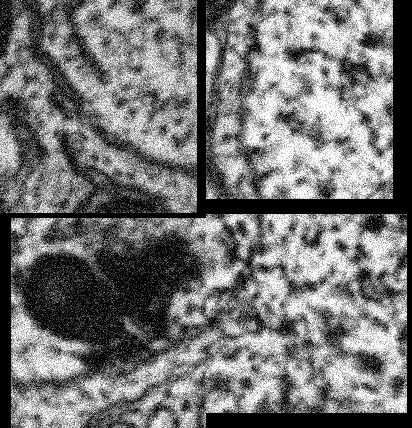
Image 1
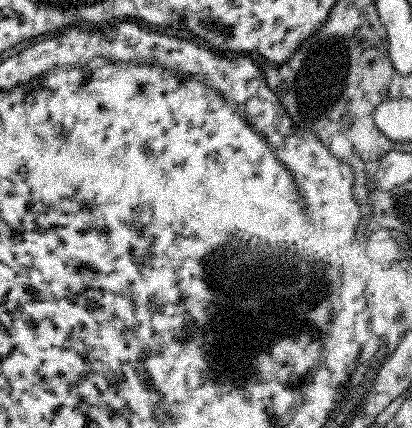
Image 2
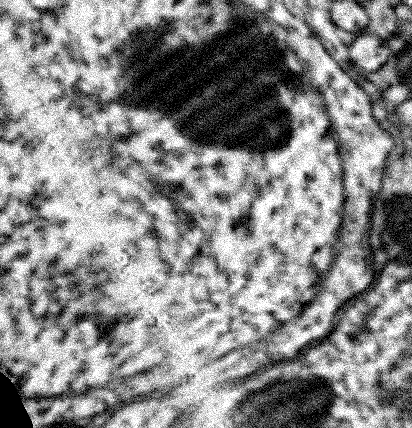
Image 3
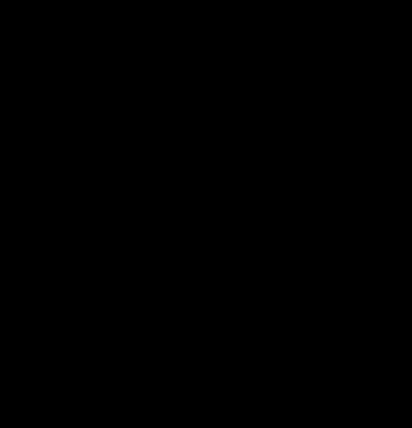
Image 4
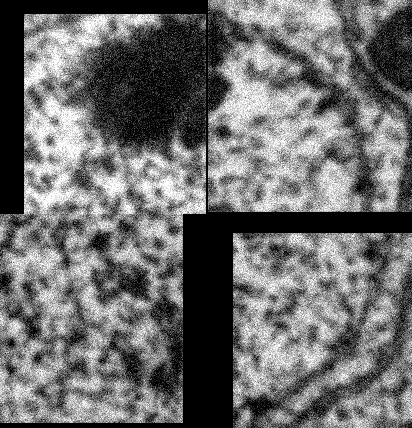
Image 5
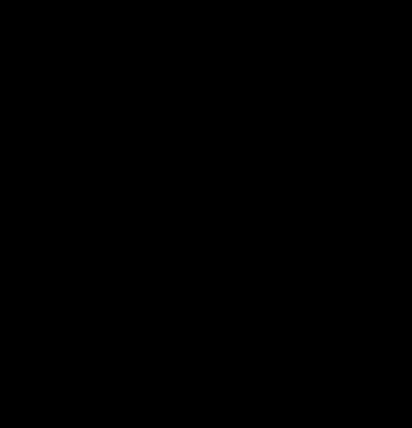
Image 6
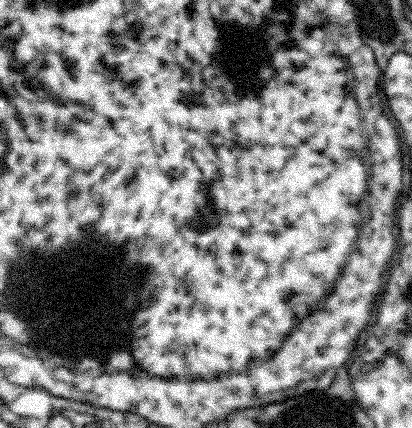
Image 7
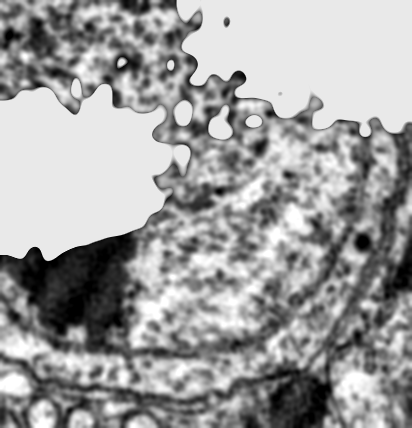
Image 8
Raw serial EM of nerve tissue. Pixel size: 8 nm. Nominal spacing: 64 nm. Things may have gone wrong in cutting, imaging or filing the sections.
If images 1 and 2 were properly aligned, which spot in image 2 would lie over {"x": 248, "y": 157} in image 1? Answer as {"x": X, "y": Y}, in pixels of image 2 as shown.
{"x": 82, "y": 68}

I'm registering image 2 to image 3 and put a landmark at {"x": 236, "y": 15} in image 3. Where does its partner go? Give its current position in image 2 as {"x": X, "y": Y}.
{"x": 315, "y": 342}

